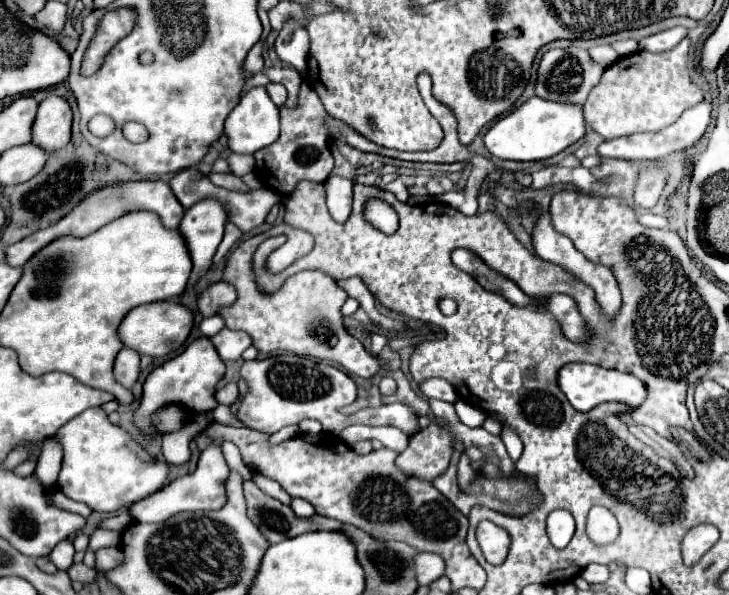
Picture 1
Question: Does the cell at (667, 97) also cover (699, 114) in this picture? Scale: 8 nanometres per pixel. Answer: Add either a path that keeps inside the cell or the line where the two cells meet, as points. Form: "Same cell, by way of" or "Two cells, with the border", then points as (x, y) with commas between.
Two cells, with the border (608, 139), (628, 137), (628, 135), (634, 135), (637, 132), (661, 131), (664, 127), (675, 123), (687, 108), (693, 107), (705, 99)

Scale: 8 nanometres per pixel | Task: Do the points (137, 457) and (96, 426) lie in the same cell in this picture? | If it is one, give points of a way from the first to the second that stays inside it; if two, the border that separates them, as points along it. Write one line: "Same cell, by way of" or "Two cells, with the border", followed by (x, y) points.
Same cell, by way of (121, 456)

